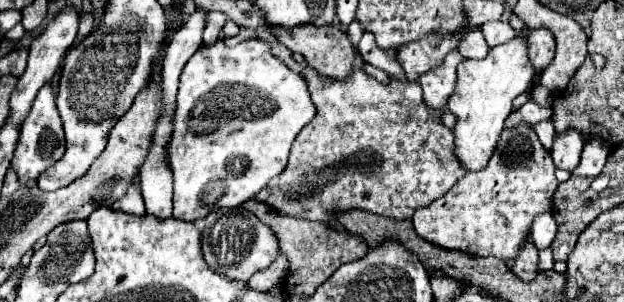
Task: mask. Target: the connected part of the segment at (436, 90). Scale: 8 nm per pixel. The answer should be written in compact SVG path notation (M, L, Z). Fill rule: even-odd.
M454 50L446 56L444 64L424 76L420 76L420 84L424 88L424 100L430 108L442 110L446 106L446 100L450 98L450 92L454 90L454 80L456 80L456 66L462 60L460 52Z

